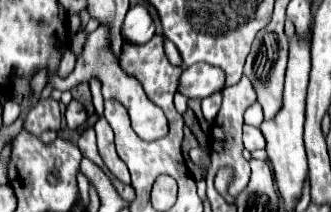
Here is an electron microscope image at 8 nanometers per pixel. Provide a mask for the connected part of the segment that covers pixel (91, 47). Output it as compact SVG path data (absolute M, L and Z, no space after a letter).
M101 25L97 30L87 35L87 41L83 45L83 51L81 55L77 57L77 65L73 69L73 73L67 77L67 79L60 79L56 75L48 77L47 84L41 93L41 99L47 99L51 96L53 90L69 91L71 87L79 85L79 83L87 83L92 78L97 78L103 83L103 97L105 100L115 99L119 103L123 103L129 111L129 117L131 117L131 125L133 125L133 131L143 139L143 141L155 141L155 139L161 139L167 135L169 127L167 127L167 119L163 115L163 111L151 103L143 91L143 87L139 85L137 79L131 79L123 69L119 66L119 62L113 55L109 46L109 28Z

